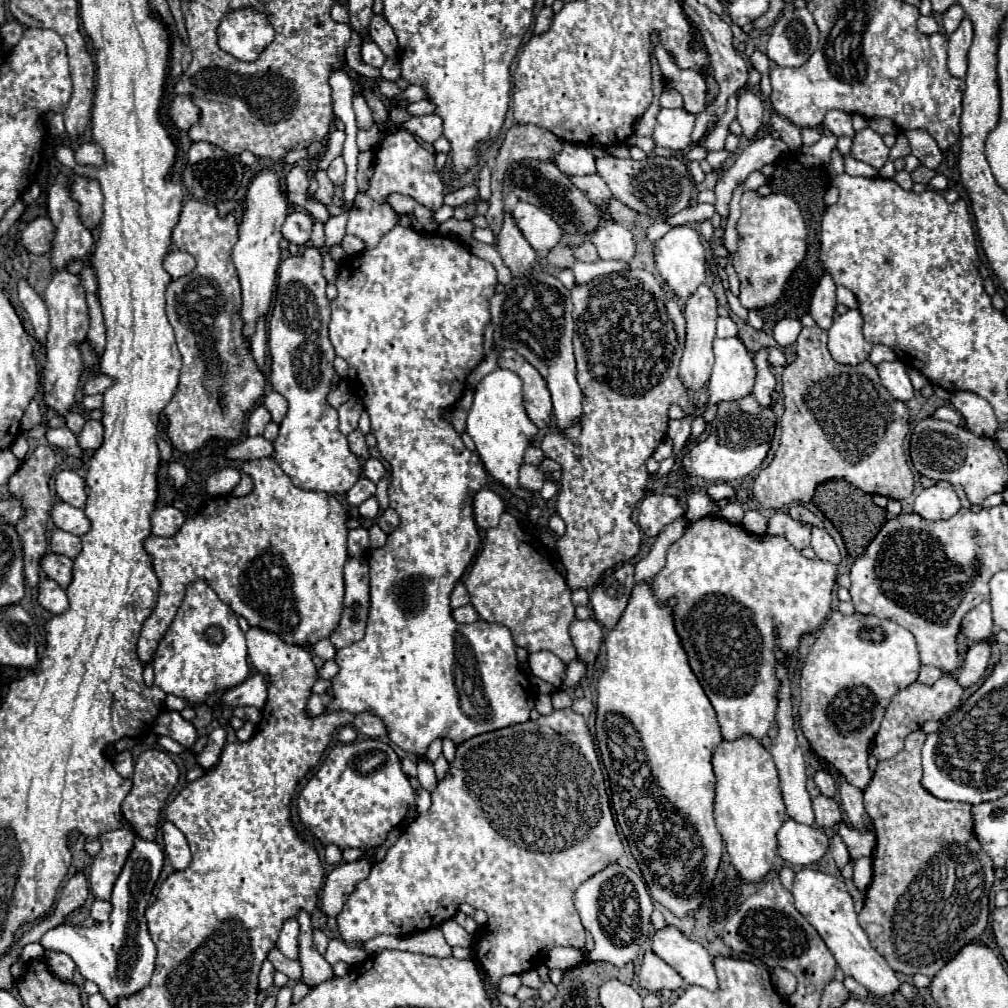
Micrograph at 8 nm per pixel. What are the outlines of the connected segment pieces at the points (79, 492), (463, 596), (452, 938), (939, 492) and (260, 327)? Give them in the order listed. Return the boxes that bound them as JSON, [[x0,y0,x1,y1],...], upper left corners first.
[[55,470,87,508],[451,582,469,608],[441,918,473,946],[913,486,961,520],[251,316,267,368]]

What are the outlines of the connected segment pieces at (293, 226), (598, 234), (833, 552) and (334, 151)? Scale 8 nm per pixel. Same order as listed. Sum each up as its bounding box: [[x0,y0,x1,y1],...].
[[281,210,313,246],[587,222,635,262],[811,528,841,564],[317,130,345,168]]

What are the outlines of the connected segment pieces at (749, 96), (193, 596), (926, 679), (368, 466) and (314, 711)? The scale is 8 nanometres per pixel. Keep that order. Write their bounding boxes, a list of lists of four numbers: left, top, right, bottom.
[[737,90,763,138],[153,580,247,706],[917,666,943,686],[363,458,385,484],[307,692,333,716]]

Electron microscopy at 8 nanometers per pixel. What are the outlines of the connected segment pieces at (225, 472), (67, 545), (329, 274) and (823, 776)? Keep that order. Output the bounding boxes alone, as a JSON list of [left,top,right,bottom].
[[207,468,241,496],[49,530,81,558],[323,250,339,282],[813,770,837,798]]

